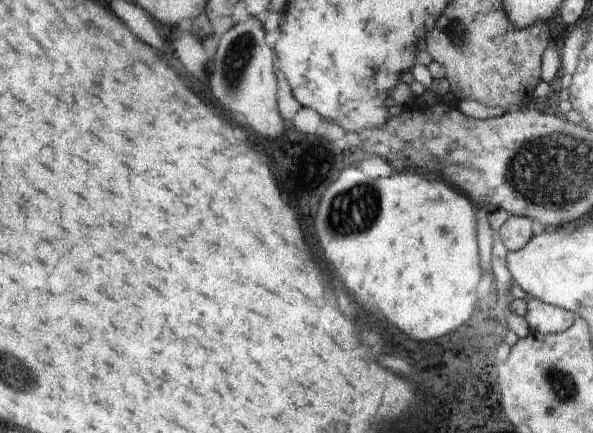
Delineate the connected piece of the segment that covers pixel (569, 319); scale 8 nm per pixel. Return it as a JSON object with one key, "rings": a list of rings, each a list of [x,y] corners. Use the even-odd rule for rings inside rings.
{"rings":[[[535,298],[529,301],[527,305],[525,319],[529,324],[530,331],[536,331],[545,336],[558,334],[569,329],[577,316],[572,311]]]}

